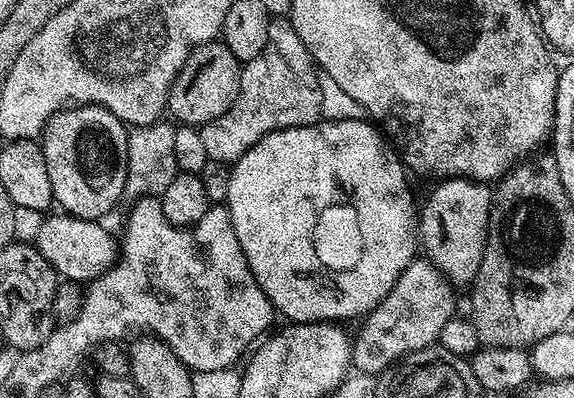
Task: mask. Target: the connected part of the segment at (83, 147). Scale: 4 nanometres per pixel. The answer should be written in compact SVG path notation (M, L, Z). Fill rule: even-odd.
M102 105L70 107L49 118L43 134L47 175L51 175L54 202L66 214L79 215L83 220L100 222L101 213L109 213L125 197L127 183L127 139L129 129L124 121L111 115Z

